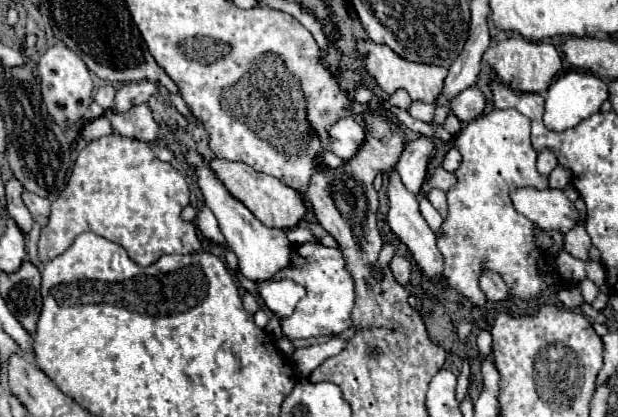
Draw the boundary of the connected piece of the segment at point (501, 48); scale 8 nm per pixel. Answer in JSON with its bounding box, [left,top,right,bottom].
[483,38,561,94]

